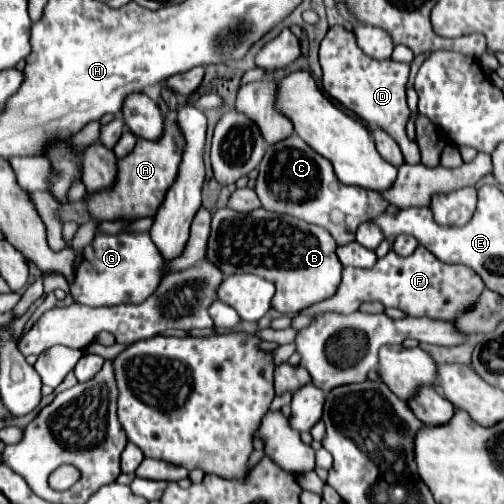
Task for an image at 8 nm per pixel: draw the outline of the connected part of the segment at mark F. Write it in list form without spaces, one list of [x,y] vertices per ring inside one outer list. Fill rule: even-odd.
[[[419,246],[411,256],[397,256],[395,252],[389,252],[385,258],[379,258],[377,264],[373,268],[345,268],[343,270],[343,282],[337,290],[335,296],[319,302],[319,304],[313,304],[309,310],[305,310],[303,314],[307,312],[327,312],[327,310],[335,310],[335,312],[353,312],[357,310],[363,302],[369,302],[369,300],[377,300],[381,302],[385,308],[399,308],[403,312],[407,312],[407,316],[427,316],[427,318],[433,318],[433,320],[453,320],[457,318],[461,312],[465,312],[465,308],[469,308],[477,296],[481,294],[481,288],[485,288],[481,276],[467,268],[467,266],[453,266],[453,264],[445,264],[441,260],[437,260],[429,250]]]

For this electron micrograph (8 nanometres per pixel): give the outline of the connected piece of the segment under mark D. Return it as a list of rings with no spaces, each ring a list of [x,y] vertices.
[[[343,26],[329,28],[319,48],[319,62],[323,68],[323,82],[321,82],[323,90],[335,100],[339,100],[345,108],[355,112],[359,118],[363,118],[365,122],[377,124],[387,134],[391,134],[399,144],[407,164],[419,164],[419,146],[413,144],[405,134],[405,124],[411,114],[405,100],[409,64],[397,62],[393,58],[377,60],[365,56],[365,52],[361,52],[361,48],[357,46],[355,34],[345,30]]]

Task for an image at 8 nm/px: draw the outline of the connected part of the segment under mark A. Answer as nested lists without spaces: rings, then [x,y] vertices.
[[[165,118],[165,134],[161,136],[161,140],[151,142],[151,140],[137,140],[135,150],[121,158],[117,162],[119,166],[119,174],[117,174],[117,182],[113,184],[113,188],[97,192],[89,198],[89,210],[95,218],[95,222],[83,224],[75,238],[71,240],[71,248],[79,254],[93,238],[93,230],[99,222],[103,220],[117,220],[117,218],[143,218],[143,216],[155,216],[157,208],[161,206],[167,188],[173,184],[175,176],[177,176],[177,166],[181,162],[181,152],[183,152],[183,134],[177,128],[177,122],[173,118]]]

